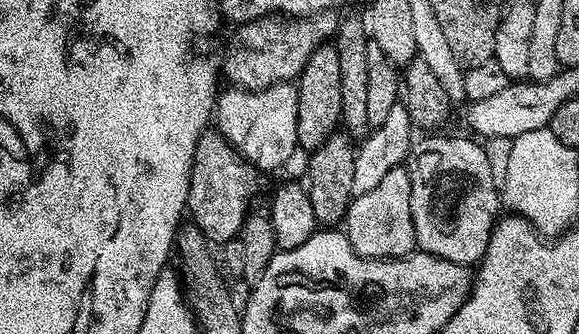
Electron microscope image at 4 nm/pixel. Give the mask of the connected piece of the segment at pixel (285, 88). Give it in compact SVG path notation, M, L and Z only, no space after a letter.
M280 82L257 90L228 87L216 100L214 123L217 130L241 152L248 163L262 171L279 170L298 148L298 113L297 86L291 82Z

